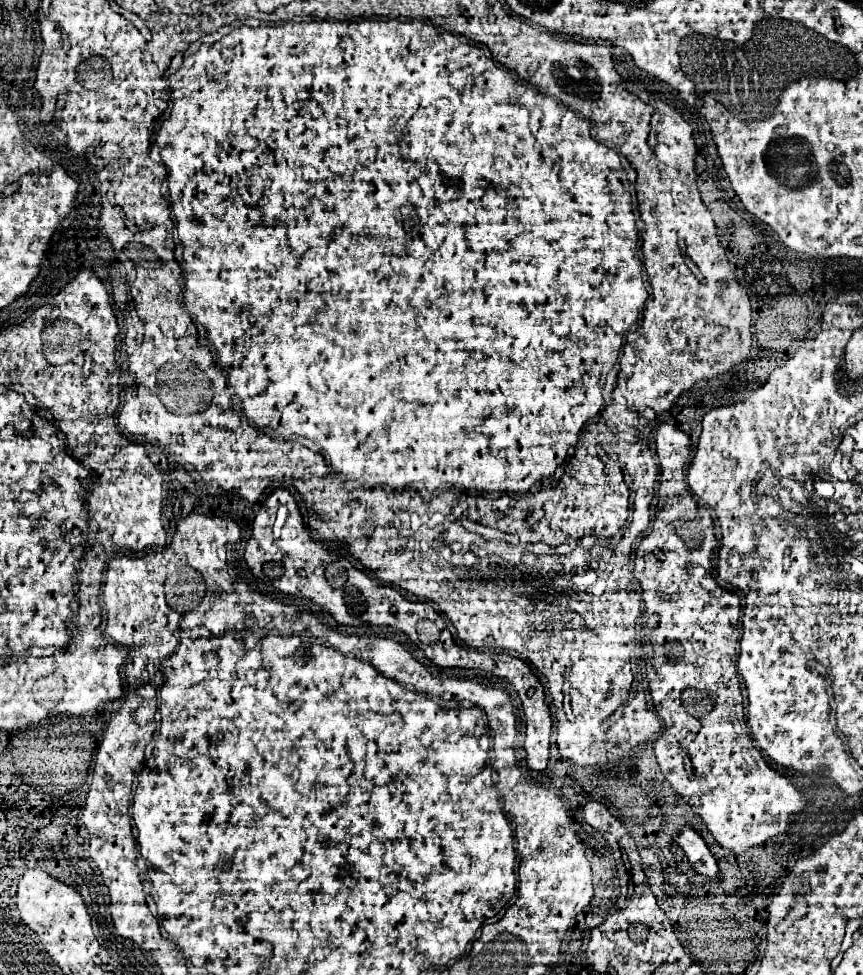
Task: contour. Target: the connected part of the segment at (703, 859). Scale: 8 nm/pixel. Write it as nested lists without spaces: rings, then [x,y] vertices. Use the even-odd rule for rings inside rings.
[[[684,826],[680,830],[680,836],[678,836],[678,844],[680,848],[686,852],[692,868],[702,874],[702,876],[708,876],[708,878],[716,878],[720,874],[718,870],[718,862],[714,858],[714,854],[708,850],[706,842],[702,840],[702,836],[698,832],[694,832],[692,828]]]

